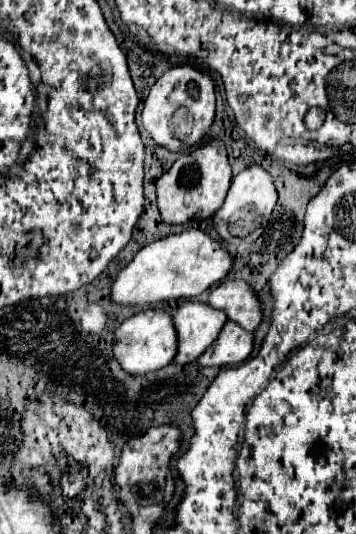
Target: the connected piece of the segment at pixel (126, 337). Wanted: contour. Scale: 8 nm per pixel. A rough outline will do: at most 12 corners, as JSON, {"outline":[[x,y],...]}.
{"outline":[[145,310],[115,332],[113,356],[131,374],[167,366],[177,332],[167,312]]}

